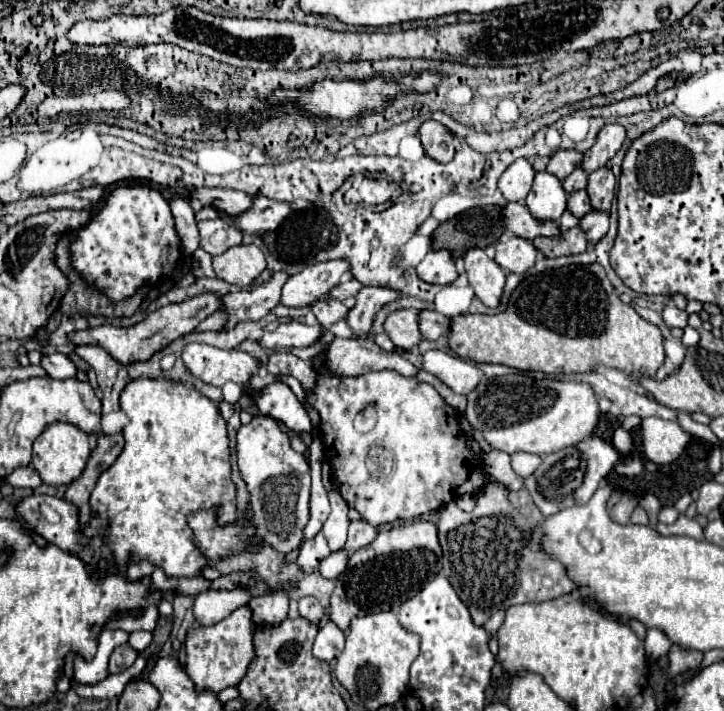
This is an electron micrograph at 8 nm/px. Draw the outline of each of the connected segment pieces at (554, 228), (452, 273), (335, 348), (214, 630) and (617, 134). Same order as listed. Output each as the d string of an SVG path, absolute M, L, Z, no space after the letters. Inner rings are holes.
M525 201L507 203L503 209L503 215L505 215L505 229L515 233L517 237L533 241L535 237L557 237L557 235L561 235L557 221L541 223L539 219L533 219L531 211L525 207Z
M449 249L429 251L425 259L417 265L417 275L427 283L439 285L449 285L459 277L455 269L455 257L451 255Z
M335 339L329 345L327 357L317 355L313 357L313 367L319 369L321 361L327 363L331 373L343 377L355 377L369 371L383 371L393 369L403 377L417 377L417 367L401 357L397 351L383 351L375 345L373 339L365 339L365 343L345 343L349 339Z
M249 607L235 609L227 619L223 619L213 627L203 627L203 625L191 627L185 637L185 653L189 661L189 667L185 661L185 671L189 673L197 689L211 689L219 693L229 685L237 685L245 677L253 659L257 659L255 647L253 647L253 635L251 635Z
M619 123L605 125L597 135L595 145L585 153L585 159L583 159L581 167L587 173L593 173L595 169L605 167L607 161L611 157L615 157L615 153L621 149L623 139L625 139L625 127L623 125L619 125Z

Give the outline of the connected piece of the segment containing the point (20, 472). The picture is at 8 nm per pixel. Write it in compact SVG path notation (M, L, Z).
M33 465L15 469L9 477L5 477L5 481L9 485L13 485L13 487L31 487L31 489L37 489L41 485L41 477L37 475L37 471L35 471Z

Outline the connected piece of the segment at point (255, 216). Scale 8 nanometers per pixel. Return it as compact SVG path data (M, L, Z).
M253 197L253 207L249 207L249 211L245 211L245 215L231 217L229 223L233 223L233 227L237 227L239 231L253 235L253 233L277 229L277 225L281 225L283 219L291 211L293 209L285 201L277 203L267 197Z

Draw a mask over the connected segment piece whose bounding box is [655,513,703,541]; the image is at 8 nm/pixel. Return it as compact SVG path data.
M685 513L679 515L679 519L671 525L663 525L663 523L657 523L655 525L657 533L659 535L687 535L687 537L693 537L697 541L701 541L701 525L695 521L695 519L689 519Z

